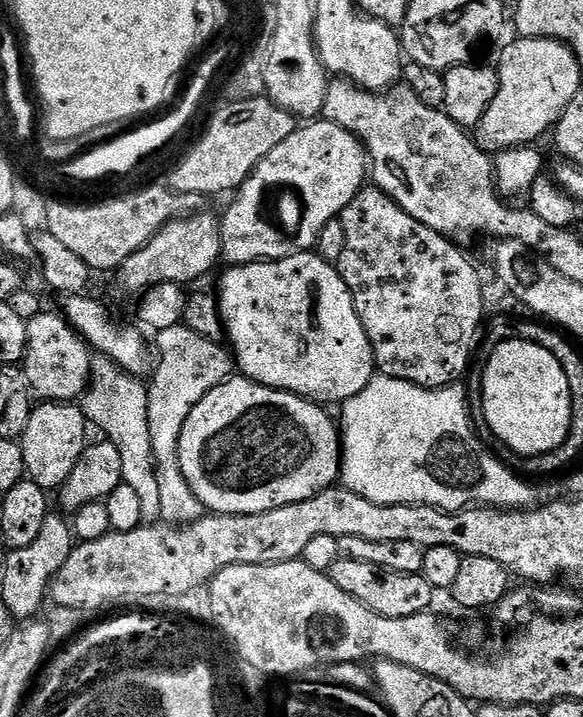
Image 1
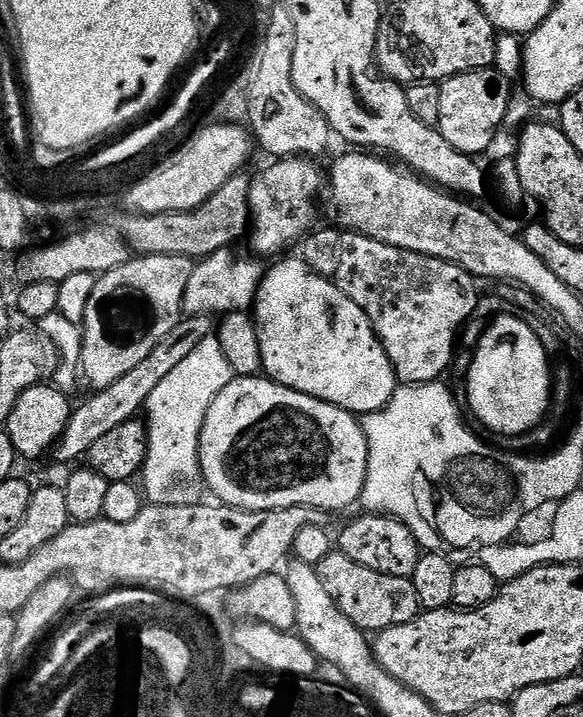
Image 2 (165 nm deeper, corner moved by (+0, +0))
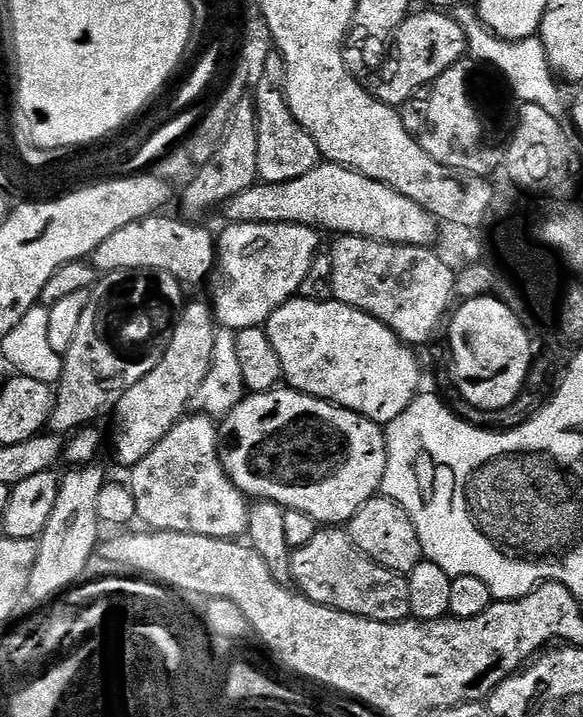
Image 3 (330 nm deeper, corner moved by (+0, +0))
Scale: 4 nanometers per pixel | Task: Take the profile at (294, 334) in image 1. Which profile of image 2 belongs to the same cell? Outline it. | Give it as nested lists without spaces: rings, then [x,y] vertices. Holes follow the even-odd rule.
[[[299,258],[283,260],[284,259],[281,259],[279,262],[276,262],[281,262],[281,264],[276,264],[273,268],[269,267],[267,269],[264,281],[260,283],[260,288],[256,292],[254,319],[256,329],[258,330],[258,346],[262,346],[263,375],[267,377],[267,379],[273,380],[275,384],[286,386],[290,390],[301,392],[310,398],[318,398],[322,402],[333,404],[353,414],[367,414],[385,408],[398,387],[396,371],[390,362],[390,358],[386,354],[386,350],[382,346],[382,342],[376,337],[376,331],[370,326],[366,314],[362,314],[362,310],[358,310],[358,306],[354,306],[354,302],[350,302],[350,298],[346,298],[346,294],[342,294],[340,287],[329,279],[329,277],[319,276],[314,270],[310,270],[310,266],[306,266],[304,260]]]

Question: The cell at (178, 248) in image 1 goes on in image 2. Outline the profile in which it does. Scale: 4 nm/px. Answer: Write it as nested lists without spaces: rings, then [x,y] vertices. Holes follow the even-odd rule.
[[[137,255],[97,279],[94,294],[90,294],[90,302],[86,302],[82,325],[84,345],[80,370],[86,384],[88,380],[89,389],[99,390],[114,386],[118,378],[122,378],[130,370],[134,370],[134,366],[139,366],[146,358],[150,358],[158,344],[168,339],[184,316],[184,295],[193,267],[194,260],[191,256]]]

